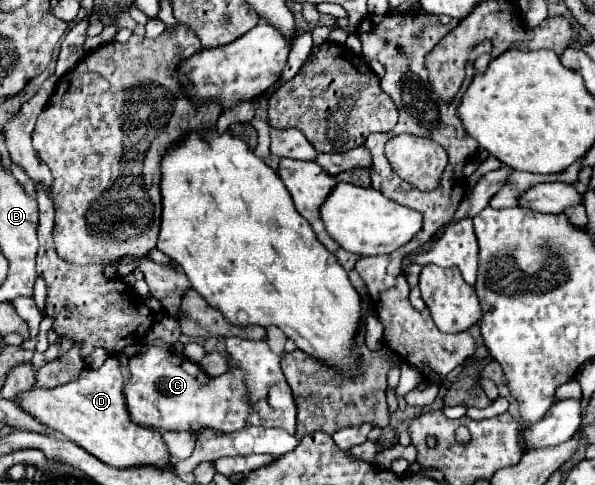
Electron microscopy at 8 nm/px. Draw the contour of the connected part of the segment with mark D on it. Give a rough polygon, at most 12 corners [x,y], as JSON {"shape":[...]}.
{"shape":[[116,357],[18,395],[24,411],[106,465],[170,469],[134,425]]}

